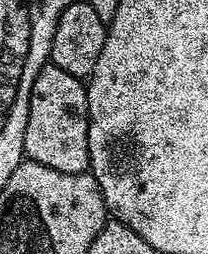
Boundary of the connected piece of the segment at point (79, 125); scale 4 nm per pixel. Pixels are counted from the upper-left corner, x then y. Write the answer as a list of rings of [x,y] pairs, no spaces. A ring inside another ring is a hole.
[[[47,62],[38,70],[28,105],[28,125],[24,129],[24,155],[29,162],[48,165],[60,173],[83,174],[89,168],[88,125],[90,110],[86,83]]]

